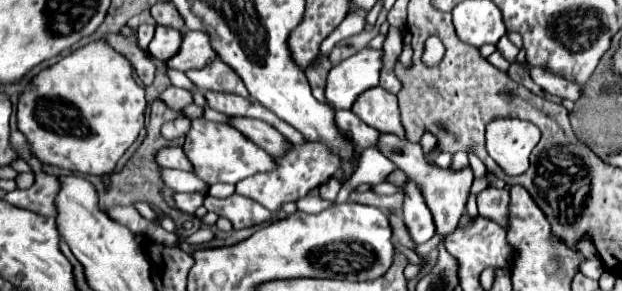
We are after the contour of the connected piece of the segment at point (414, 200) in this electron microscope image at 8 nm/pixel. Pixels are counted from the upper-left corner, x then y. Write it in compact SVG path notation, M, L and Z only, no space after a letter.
M408 179L406 187L404 187L404 225L412 237L412 241L416 245L426 243L434 237L436 227L432 221L432 213L424 201L424 195L420 191L420 187L416 185L416 181Z

